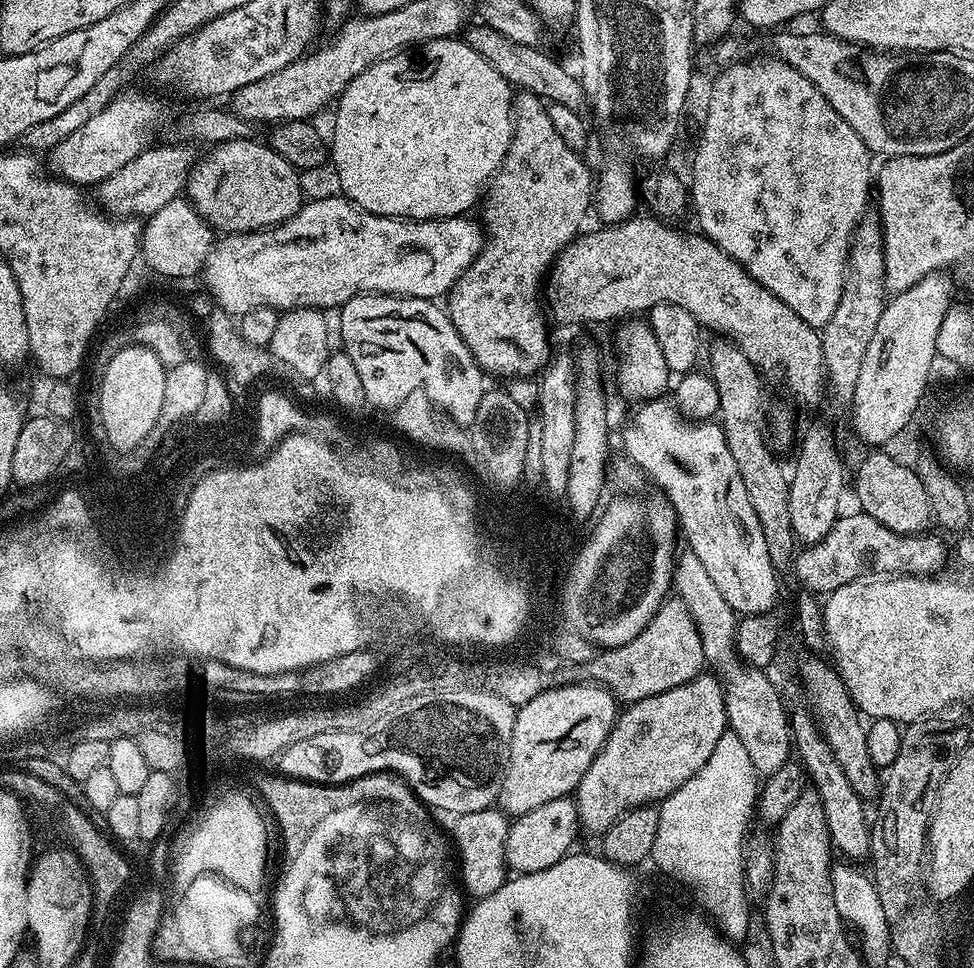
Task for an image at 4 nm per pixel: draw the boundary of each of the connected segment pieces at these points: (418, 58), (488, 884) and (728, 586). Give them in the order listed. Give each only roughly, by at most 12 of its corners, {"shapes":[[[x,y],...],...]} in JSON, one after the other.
{"shapes":[[[463,39],[335,101],[339,191],[379,216],[477,207],[514,89]],[[456,816],[450,840],[463,891],[481,900],[509,879],[509,817]],[[668,398],[623,455],[668,497],[733,611],[776,604],[778,570],[719,423]]]}

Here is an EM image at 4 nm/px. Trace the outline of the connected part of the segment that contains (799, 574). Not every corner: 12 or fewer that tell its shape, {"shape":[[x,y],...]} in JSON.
{"shape":[[859,510],[795,555],[800,586],[827,596],[871,576],[929,576],[950,554]]}

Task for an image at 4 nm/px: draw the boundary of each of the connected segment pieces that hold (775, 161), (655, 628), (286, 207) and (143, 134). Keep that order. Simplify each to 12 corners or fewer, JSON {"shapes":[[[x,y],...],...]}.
{"shapes":[[[775,54],[708,92],[699,231],[812,328],[874,156]],[[668,598],[633,640],[575,665],[577,681],[627,706],[705,668],[683,601]],[[256,138],[192,166],[187,199],[224,234],[289,220],[301,173]],[[125,90],[50,153],[61,180],[100,185],[157,139],[164,108]]]}

